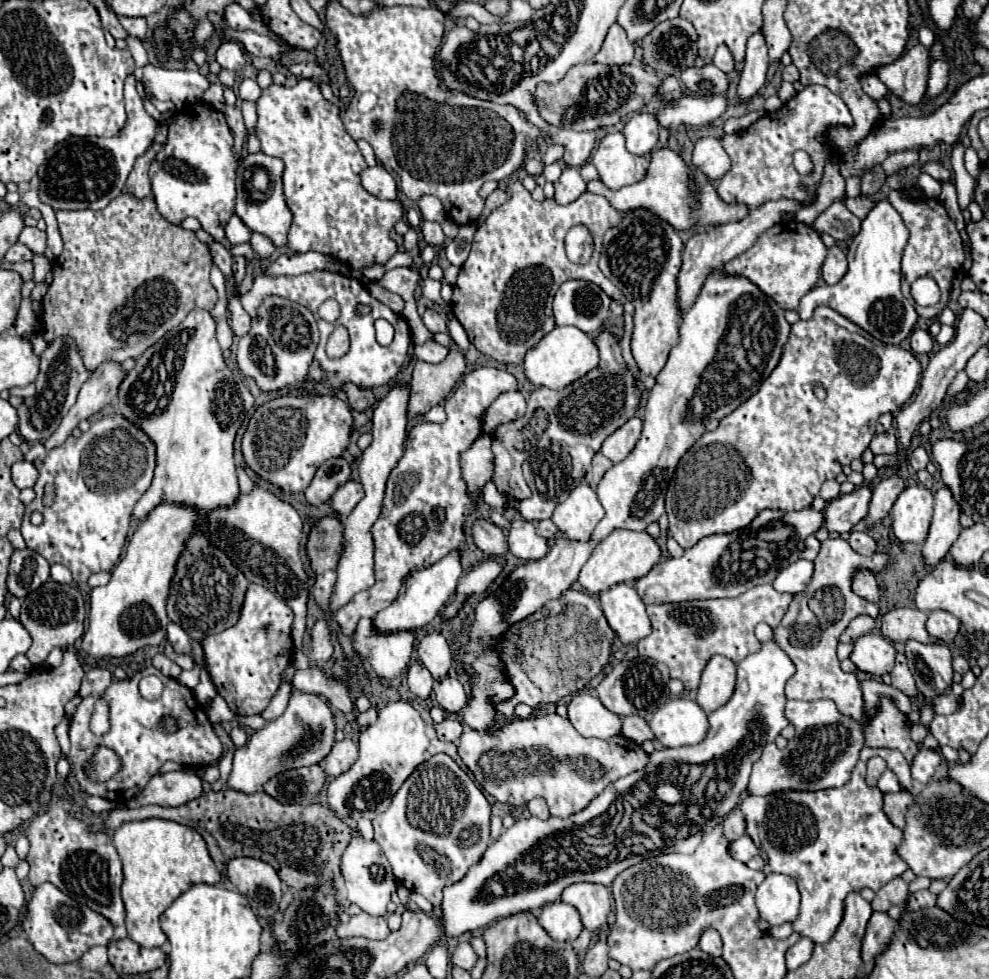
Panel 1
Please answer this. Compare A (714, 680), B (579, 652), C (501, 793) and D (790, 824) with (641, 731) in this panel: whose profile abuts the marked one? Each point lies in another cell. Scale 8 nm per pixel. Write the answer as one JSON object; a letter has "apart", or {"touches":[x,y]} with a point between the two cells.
{"A":"apart","B":"apart","C":{"touches":[630,738]},"D":"apart"}

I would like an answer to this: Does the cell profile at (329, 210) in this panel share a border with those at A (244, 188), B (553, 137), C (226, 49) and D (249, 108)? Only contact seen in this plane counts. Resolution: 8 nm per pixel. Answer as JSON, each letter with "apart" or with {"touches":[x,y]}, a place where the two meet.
{"A":{"touches":[282,190]},"B":{"touches":[345,128]},"C":"apart","D":{"touches":[256,115]}}

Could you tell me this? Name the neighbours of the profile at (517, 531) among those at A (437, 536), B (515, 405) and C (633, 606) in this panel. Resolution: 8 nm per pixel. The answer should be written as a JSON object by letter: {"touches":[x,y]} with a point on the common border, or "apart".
{"A":"apart","B":"apart","C":"apart"}

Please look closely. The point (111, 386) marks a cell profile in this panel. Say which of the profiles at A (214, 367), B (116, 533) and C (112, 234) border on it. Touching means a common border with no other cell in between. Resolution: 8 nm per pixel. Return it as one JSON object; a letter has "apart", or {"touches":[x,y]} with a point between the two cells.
{"A":{"touches":[119,386]},"B":{"touches":[58,445]},"C":{"touches":[104,361]}}

